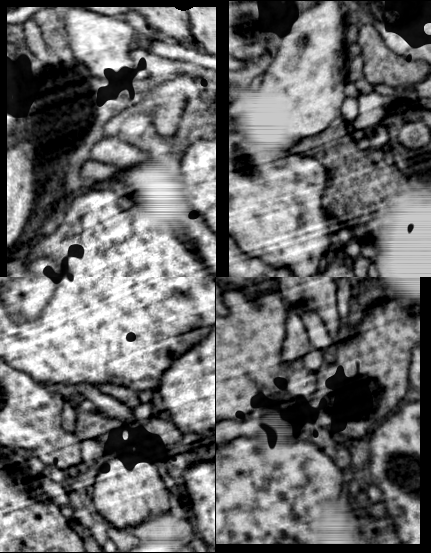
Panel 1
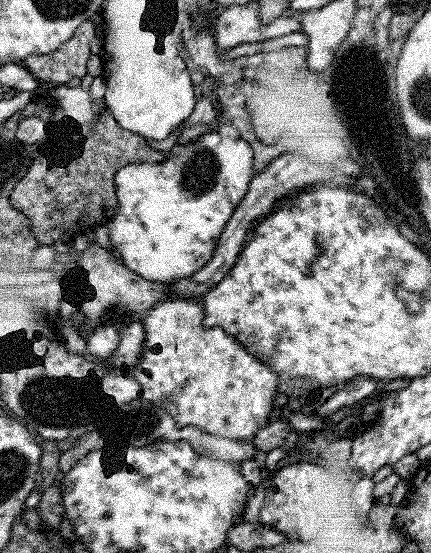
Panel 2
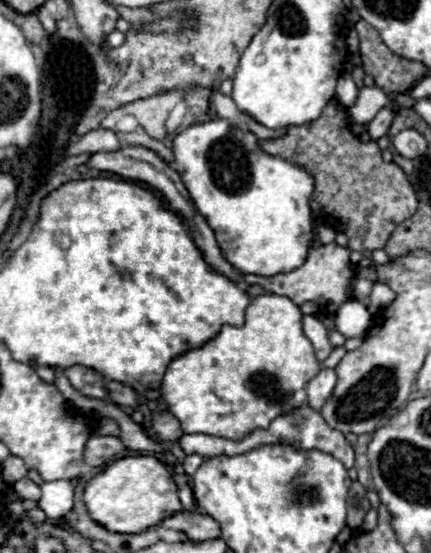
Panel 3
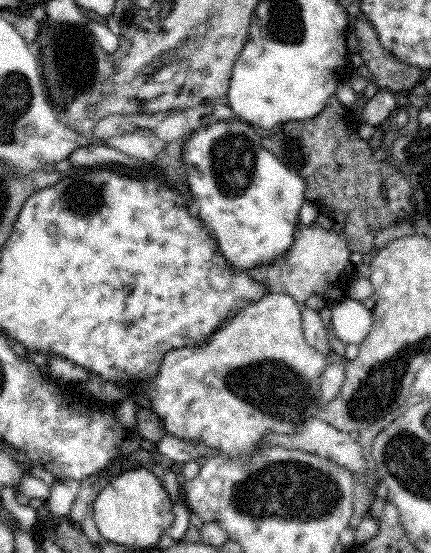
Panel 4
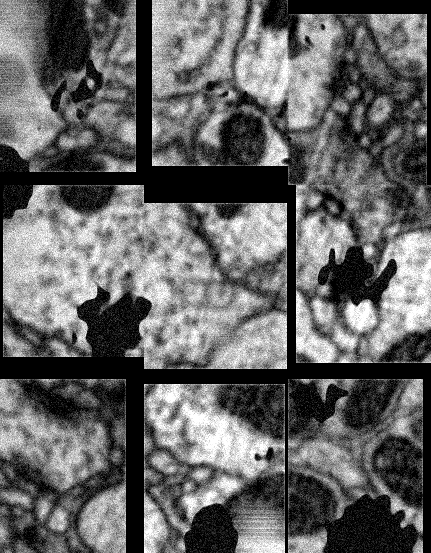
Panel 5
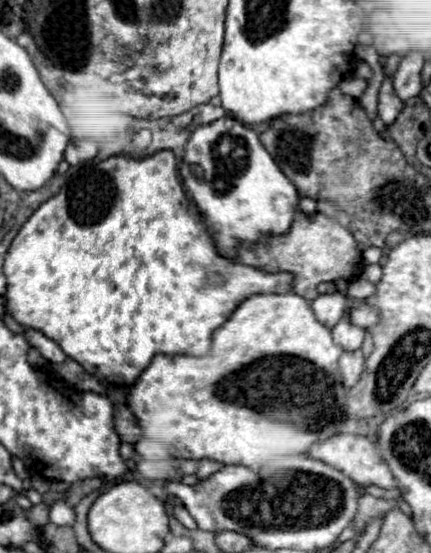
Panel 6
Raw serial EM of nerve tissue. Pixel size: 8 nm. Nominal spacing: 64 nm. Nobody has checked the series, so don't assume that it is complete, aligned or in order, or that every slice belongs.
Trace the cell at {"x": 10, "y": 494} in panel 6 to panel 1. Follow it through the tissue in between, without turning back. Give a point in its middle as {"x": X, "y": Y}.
{"x": 59, "y": 496}

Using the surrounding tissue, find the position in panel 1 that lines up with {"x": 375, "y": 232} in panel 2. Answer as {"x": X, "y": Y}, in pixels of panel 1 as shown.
{"x": 68, "y": 232}

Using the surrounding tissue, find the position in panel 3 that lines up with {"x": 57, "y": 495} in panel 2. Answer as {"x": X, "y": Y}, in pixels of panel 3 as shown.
{"x": 354, "y": 492}

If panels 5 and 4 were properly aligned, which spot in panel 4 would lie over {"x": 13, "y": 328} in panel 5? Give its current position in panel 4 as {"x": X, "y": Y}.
{"x": 11, "y": 340}

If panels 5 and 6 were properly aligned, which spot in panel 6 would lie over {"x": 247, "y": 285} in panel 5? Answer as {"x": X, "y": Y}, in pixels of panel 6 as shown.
{"x": 247, "y": 272}

